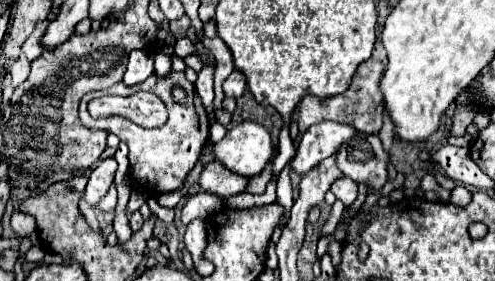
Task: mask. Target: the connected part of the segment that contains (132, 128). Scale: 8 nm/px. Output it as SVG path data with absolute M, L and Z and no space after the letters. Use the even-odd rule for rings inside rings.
M171 70L167 76L153 74L145 82L135 84L135 86L127 86L125 82L119 82L119 84L103 90L103 92L89 92L89 94L85 94L81 98L79 118L81 118L81 124L85 128L97 128L97 130L101 128L101 130L113 132L113 134L117 134L121 138L121 142L125 142L129 146L129 162L131 162L131 166L129 166L129 178L131 178L131 188L139 190L139 192L145 192L145 194L153 194L153 192L155 194L165 194L165 192L179 190L181 184L185 182L187 174L195 166L195 162L197 162L197 158L201 154L201 148L209 140L209 116L207 116L207 110L203 108L203 102L199 98L199 94L195 92L195 86L185 78L185 72L177 72L177 70ZM173 84L181 84L185 90L191 92L191 100L187 104L175 104L173 102L173 98L171 98ZM139 90L153 92L153 94L157 94L165 102L167 112L169 112L169 120L167 120L165 126L147 130L147 128L137 126L131 120L121 118L121 116L93 120L87 114L87 102L91 102L93 98L107 96L107 94L131 96L133 92L139 92Z

